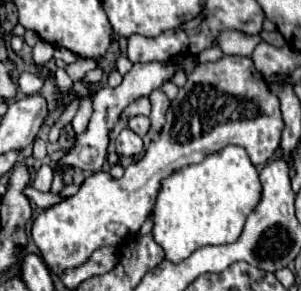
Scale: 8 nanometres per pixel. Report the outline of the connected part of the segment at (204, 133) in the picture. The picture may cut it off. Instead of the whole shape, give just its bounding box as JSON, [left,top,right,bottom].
[32,57,282,275]

